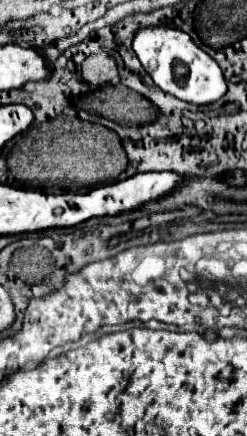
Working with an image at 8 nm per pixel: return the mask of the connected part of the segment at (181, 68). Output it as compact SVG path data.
M144 28L136 32L132 48L142 62L144 70L150 74L154 84L164 92L176 96L182 102L196 106L208 106L226 94L226 80L216 64L204 50L200 50L192 38L176 28Z

